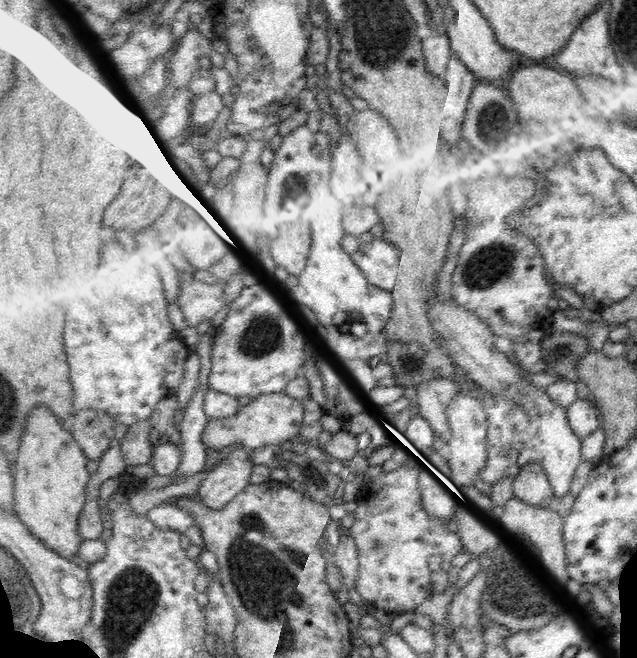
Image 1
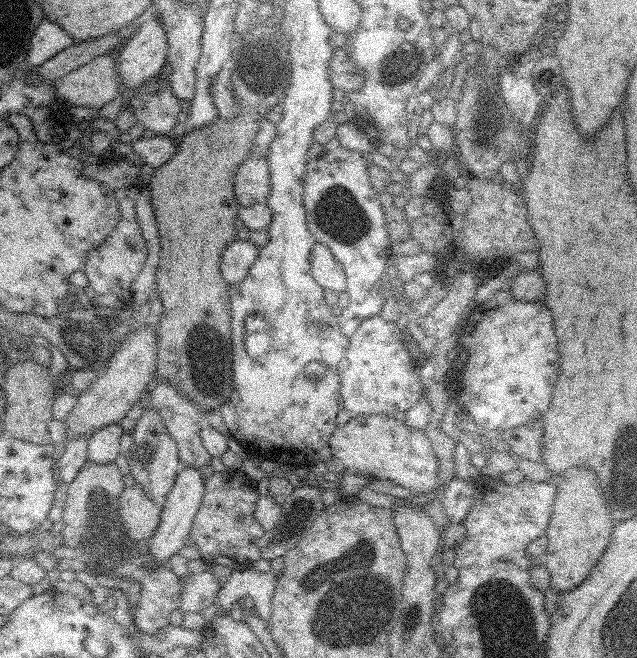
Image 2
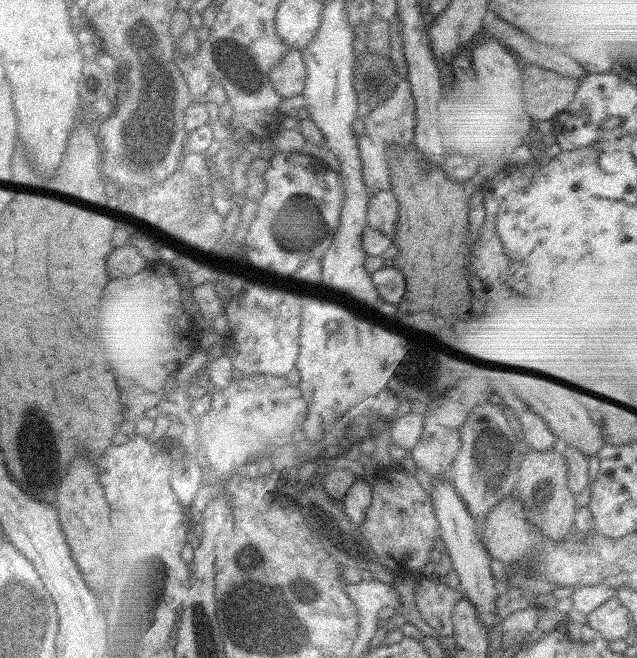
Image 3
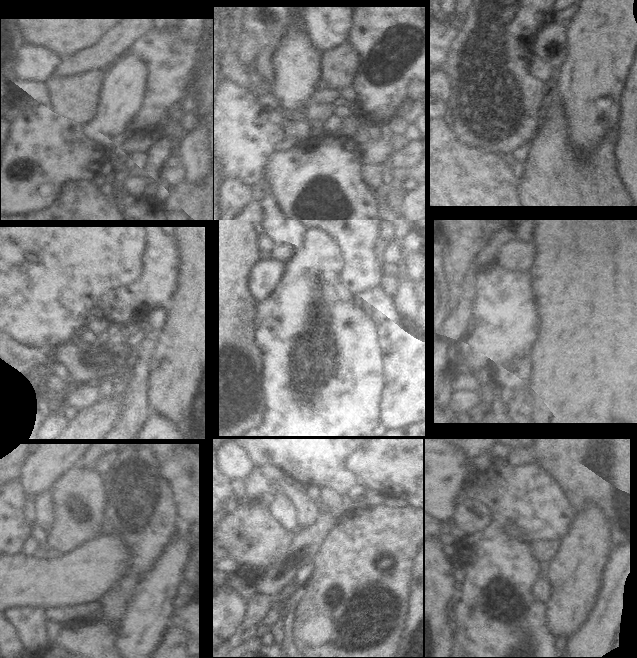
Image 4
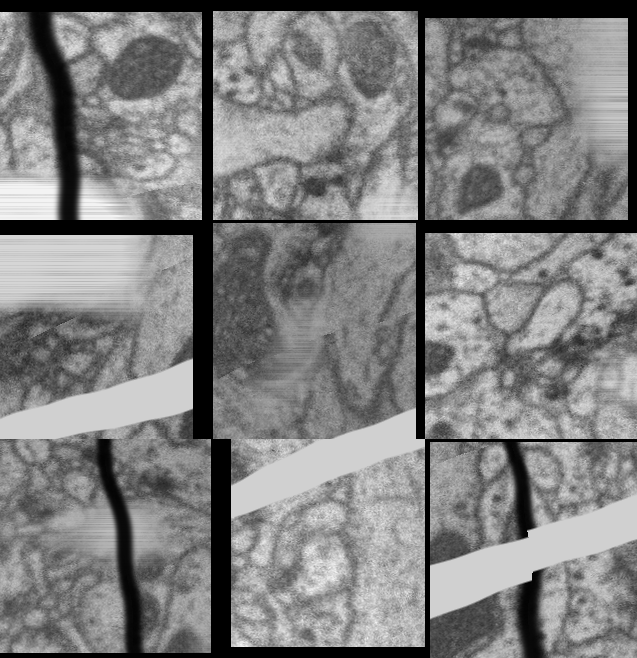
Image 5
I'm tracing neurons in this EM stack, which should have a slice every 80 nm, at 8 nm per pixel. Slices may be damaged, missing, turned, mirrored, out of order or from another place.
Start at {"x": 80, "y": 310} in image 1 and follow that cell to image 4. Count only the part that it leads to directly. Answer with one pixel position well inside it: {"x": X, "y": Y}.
{"x": 505, "y": 324}

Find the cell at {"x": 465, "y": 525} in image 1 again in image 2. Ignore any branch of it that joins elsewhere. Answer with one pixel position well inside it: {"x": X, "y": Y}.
{"x": 140, "y": 516}

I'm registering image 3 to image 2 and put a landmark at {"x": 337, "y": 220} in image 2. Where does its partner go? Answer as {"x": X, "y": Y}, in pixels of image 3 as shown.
{"x": 301, "y": 229}

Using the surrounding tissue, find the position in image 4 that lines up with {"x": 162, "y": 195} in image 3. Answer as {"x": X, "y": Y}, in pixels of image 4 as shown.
{"x": 469, "y": 152}

